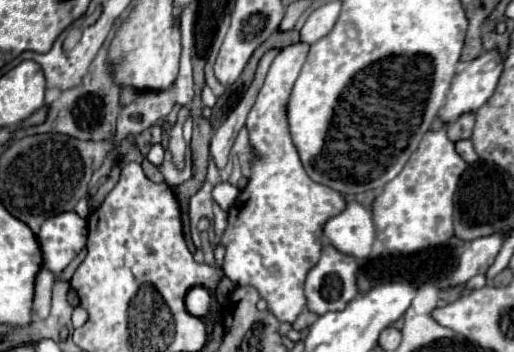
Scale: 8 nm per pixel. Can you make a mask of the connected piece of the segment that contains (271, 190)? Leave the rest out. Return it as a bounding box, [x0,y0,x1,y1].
[221,43,345,323]

